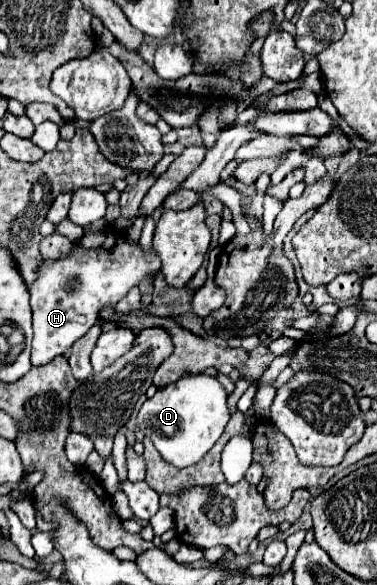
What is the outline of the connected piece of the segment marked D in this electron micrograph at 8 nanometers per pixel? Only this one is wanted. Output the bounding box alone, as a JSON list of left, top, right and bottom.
[137,375,231,467]

